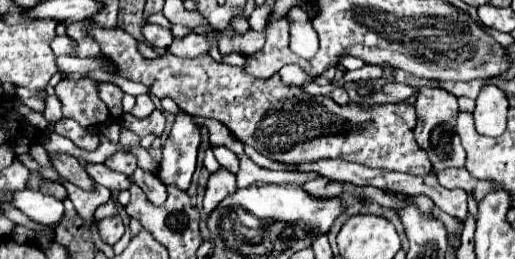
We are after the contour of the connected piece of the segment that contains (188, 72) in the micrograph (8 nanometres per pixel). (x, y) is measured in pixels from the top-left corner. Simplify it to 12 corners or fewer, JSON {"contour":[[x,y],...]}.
{"contour":[[86,25],[122,77],[284,165],[426,175],[410,103],[338,105],[210,55],[146,59]]}

